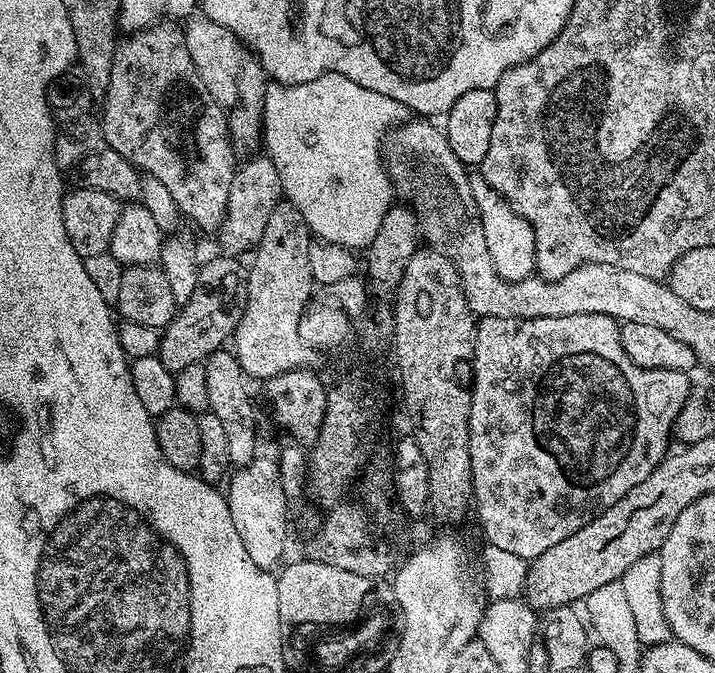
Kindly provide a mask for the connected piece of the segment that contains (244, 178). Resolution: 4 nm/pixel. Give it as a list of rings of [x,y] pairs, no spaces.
[[[256,154],[239,165],[236,177],[230,188],[230,202],[224,211],[224,226],[218,239],[225,253],[251,253],[262,238],[262,230],[266,230],[266,222],[270,222],[270,214],[285,199],[282,178],[278,178],[278,169],[266,154]]]

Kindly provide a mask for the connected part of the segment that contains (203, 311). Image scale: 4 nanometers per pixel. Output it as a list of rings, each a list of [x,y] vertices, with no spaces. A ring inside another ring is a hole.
[[[228,254],[219,255],[210,260],[205,259],[201,263],[194,293],[184,305],[181,305],[175,319],[161,333],[157,356],[166,370],[170,370],[174,374],[183,372],[186,366],[205,361],[213,353],[219,351],[225,345],[223,343],[227,339],[229,341],[235,335],[238,323],[242,320],[242,314],[245,313],[249,294],[247,269],[236,262],[235,257]]]

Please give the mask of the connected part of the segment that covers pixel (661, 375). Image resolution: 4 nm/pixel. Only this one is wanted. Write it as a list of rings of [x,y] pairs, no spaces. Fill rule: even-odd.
[[[574,314],[573,316],[559,316],[558,318],[550,318],[549,316],[539,316],[533,320],[515,320],[514,318],[498,318],[497,316],[483,317],[476,326],[476,339],[472,341],[472,358],[470,361],[470,369],[472,368],[472,376],[470,375],[470,387],[472,390],[472,405],[470,406],[470,470],[472,471],[472,498],[474,501],[474,514],[480,519],[480,528],[484,531],[484,540],[490,546],[498,546],[502,550],[507,550],[509,554],[518,554],[518,558],[532,561],[538,558],[538,554],[546,554],[546,550],[550,550],[550,546],[558,546],[558,542],[562,542],[562,538],[570,538],[570,534],[574,534],[578,530],[582,530],[582,526],[586,526],[596,516],[601,516],[610,506],[614,506],[614,502],[618,502],[630,490],[634,490],[634,486],[638,486],[638,482],[646,482],[646,478],[650,478],[650,474],[658,467],[661,460],[669,455],[668,439],[671,441],[674,436],[676,427],[676,419],[682,410],[682,406],[686,402],[690,391],[690,378],[688,372],[671,372],[665,368],[643,368],[633,362],[626,352],[622,350],[622,342],[620,341],[620,324],[613,316],[606,314]]]

